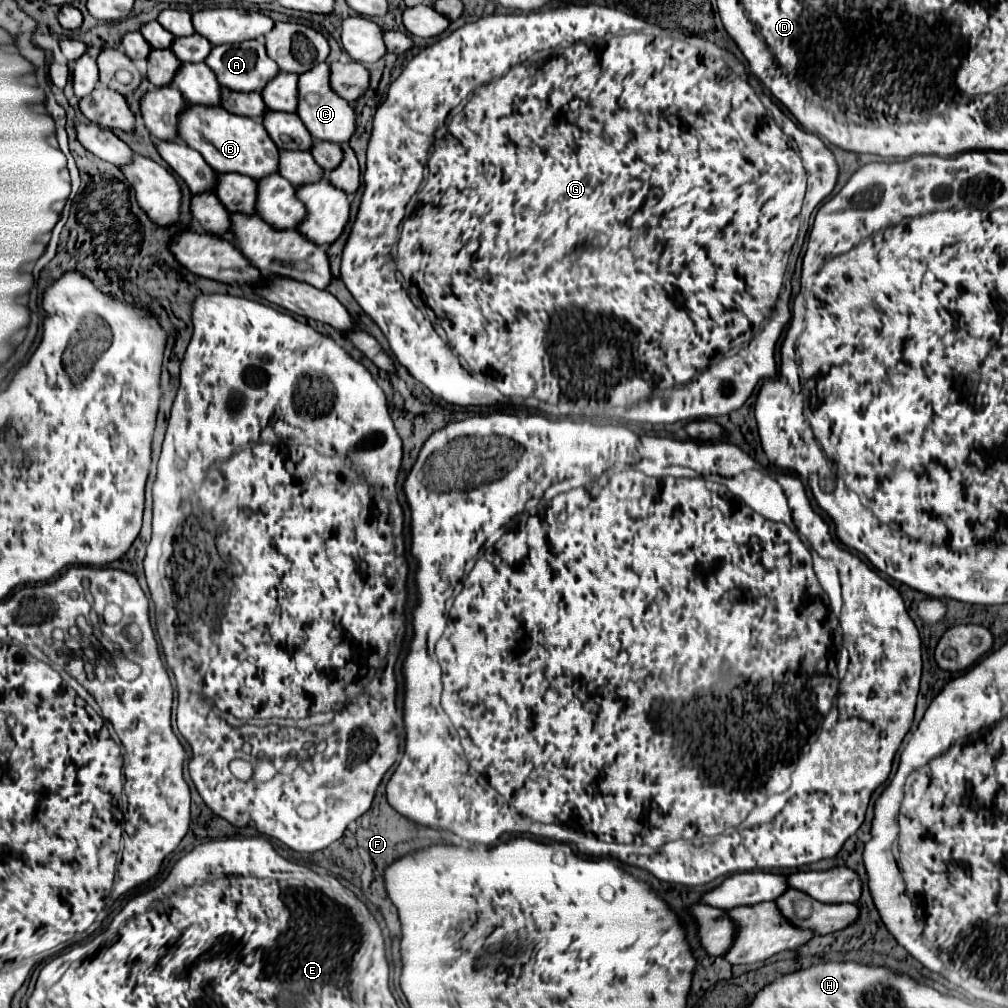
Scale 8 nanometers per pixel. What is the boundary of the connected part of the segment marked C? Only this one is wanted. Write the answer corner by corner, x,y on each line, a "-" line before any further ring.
326,63
316,65
314,69
298,75
298,109
296,109
296,113
314,139
346,143
354,133
354,109
348,101
344,101
330,89
328,75
330,75
330,67

